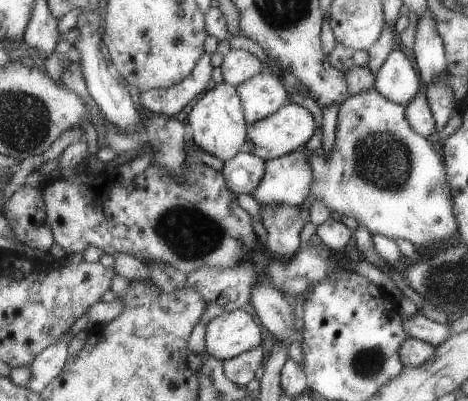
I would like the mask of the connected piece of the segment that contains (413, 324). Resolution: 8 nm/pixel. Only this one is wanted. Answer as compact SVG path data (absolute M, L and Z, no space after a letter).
M420 311L412 317L404 317L404 325L409 337L417 338L431 345L436 349L443 345L452 333L450 322L441 323L425 317Z

